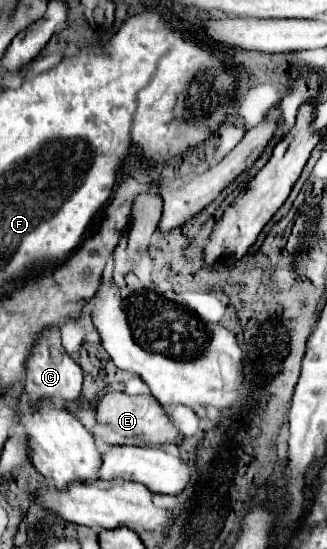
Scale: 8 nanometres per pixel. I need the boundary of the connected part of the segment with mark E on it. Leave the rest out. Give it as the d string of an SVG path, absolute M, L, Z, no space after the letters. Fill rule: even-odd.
M109 392L101 396L95 404L95 434L113 446L159 446L159 444L179 444L181 432L169 422L167 414L161 410L153 396L129 396L123 392Z

